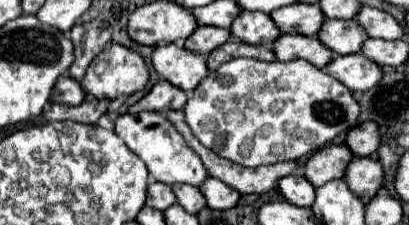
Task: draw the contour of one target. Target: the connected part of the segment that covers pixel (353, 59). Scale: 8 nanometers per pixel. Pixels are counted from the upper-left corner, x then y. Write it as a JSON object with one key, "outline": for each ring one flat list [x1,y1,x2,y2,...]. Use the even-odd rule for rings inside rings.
{"outline":[[360,53,334,57,324,71,344,83,350,91,366,91,376,87,382,79,382,69]]}

